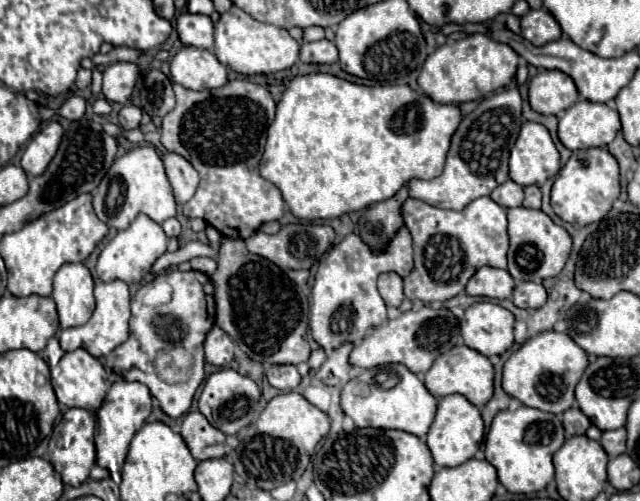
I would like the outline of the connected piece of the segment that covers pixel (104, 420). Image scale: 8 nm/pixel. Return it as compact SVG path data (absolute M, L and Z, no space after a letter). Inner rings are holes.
M115 382L111 390L105 396L105 402L97 410L97 436L95 436L95 448L97 448L97 464L105 470L109 470L111 478L115 482L121 480L121 468L125 464L127 448L131 438L137 430L145 424L147 416L151 414L151 394L149 388L141 382Z

